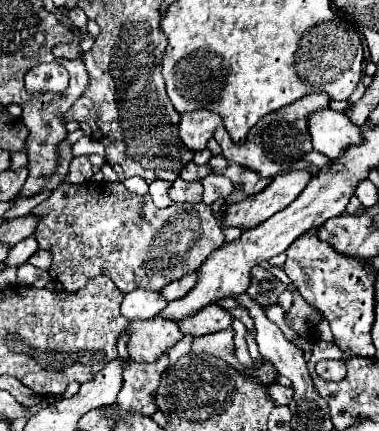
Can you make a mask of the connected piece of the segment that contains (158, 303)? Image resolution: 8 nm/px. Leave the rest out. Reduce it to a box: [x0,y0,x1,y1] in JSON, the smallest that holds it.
[121,289,167,319]

